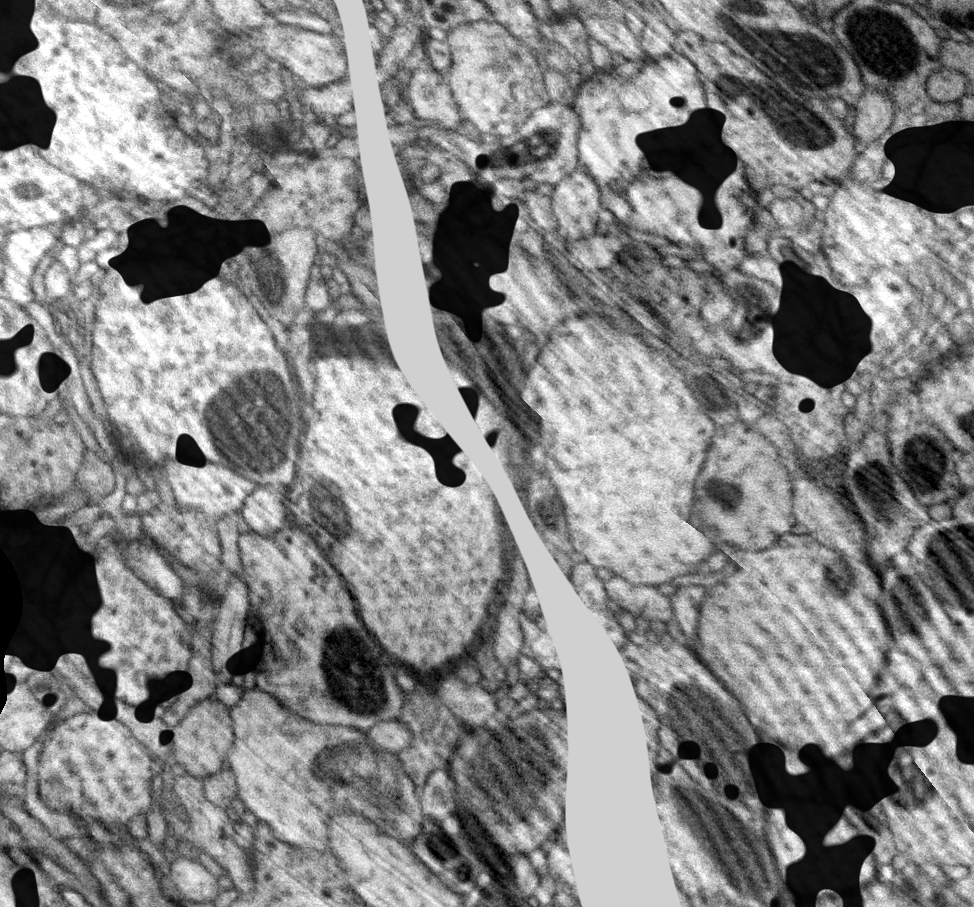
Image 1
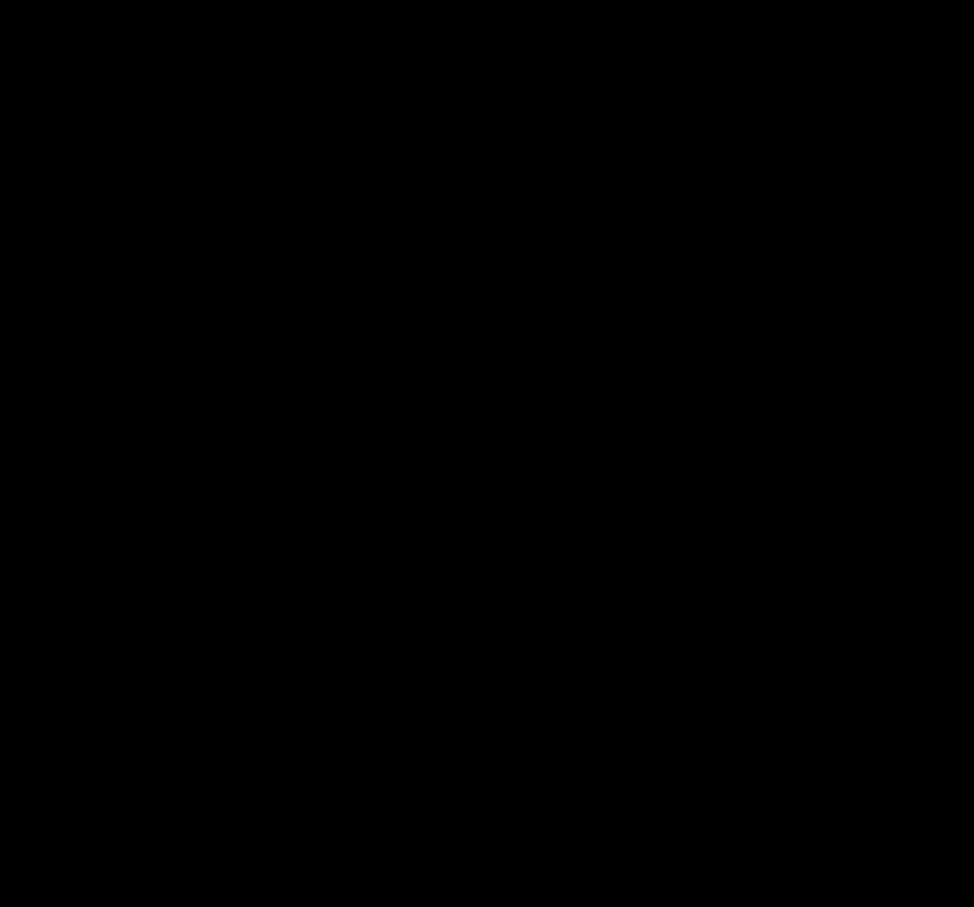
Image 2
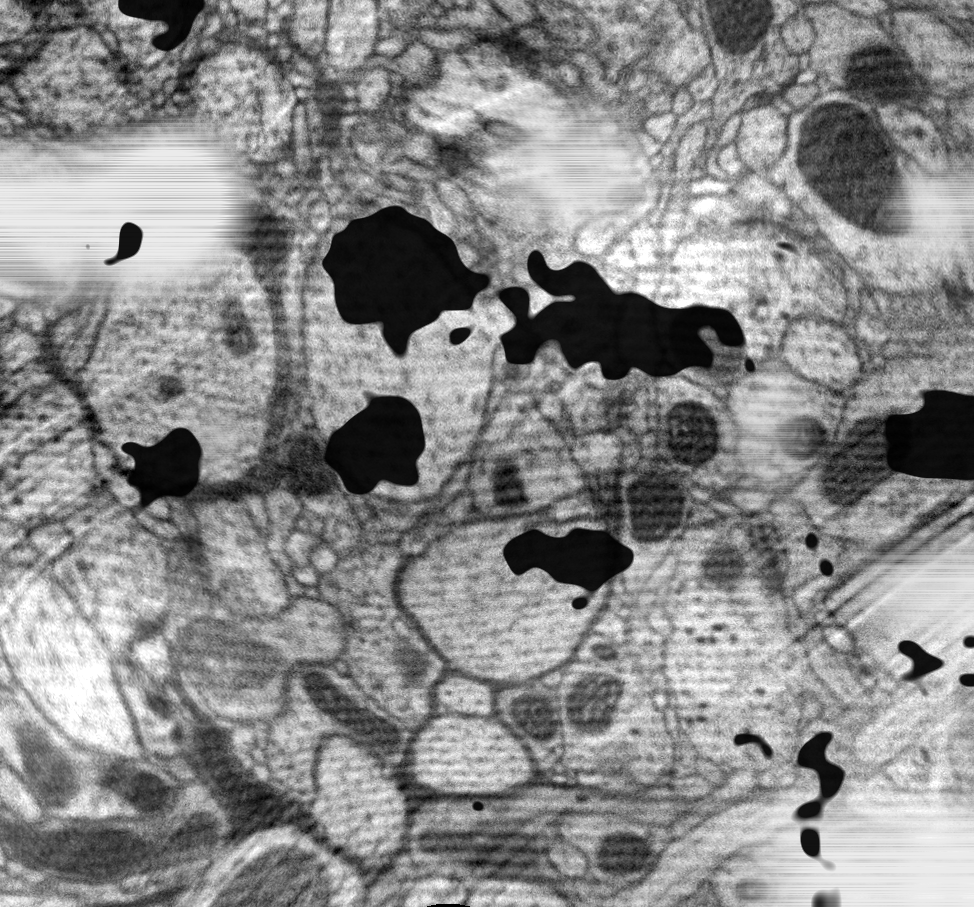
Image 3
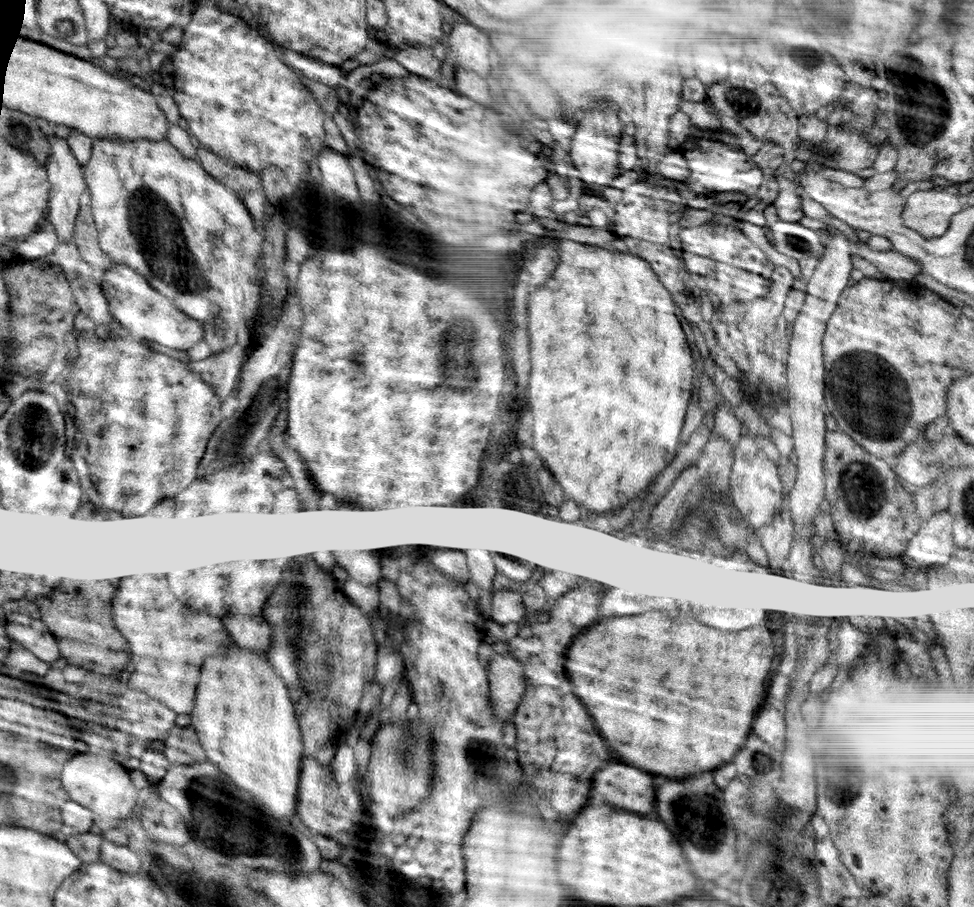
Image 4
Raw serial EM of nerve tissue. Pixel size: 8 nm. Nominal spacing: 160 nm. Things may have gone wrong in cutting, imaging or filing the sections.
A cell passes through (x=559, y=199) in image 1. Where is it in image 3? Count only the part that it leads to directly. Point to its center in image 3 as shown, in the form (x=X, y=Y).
(x=372, y=89)

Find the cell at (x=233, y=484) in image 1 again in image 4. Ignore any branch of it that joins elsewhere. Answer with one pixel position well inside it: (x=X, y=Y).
(x=137, y=305)

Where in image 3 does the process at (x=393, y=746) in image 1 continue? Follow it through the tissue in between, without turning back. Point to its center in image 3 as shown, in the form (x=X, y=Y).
(x=52, y=541)

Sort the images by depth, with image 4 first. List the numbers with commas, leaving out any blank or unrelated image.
4, 3, 1

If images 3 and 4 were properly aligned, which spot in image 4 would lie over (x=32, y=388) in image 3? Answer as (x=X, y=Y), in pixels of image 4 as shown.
(x=239, y=442)

